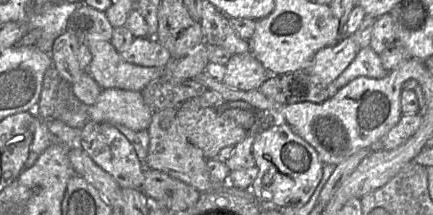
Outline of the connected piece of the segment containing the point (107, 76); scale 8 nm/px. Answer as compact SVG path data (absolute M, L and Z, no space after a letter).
M85 38L82 43L86 44L92 54L92 60L88 67L88 73L92 76L99 87L103 89L118 88L141 92L150 82L164 76L163 67L144 67L128 63L122 59L120 53L110 41Z

